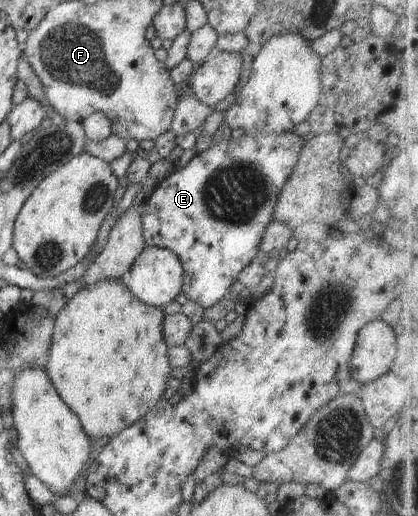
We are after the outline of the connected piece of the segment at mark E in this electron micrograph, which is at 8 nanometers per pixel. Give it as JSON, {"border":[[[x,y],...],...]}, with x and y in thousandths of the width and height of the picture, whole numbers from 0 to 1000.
{"border":[[[670,254],[658,258],[641,258],[641,262],[627,262],[627,258],[584,258],[579,266],[560,269],[550,266],[545,273],[526,273],[526,277],[507,279],[500,289],[493,289],[486,297],[469,297],[464,306],[445,324],[411,333],[404,343],[392,345],[378,360],[368,366],[368,372],[333,403],[333,413],[340,417],[340,457],[352,479],[383,479],[411,486],[416,494],[426,498],[431,512],[438,519],[438,556],[445,576],[459,581],[488,599],[510,595],[517,587],[550,566],[550,562],[565,560],[560,554],[560,543],[572,537],[579,521],[586,521],[610,500],[622,486],[620,473],[624,461],[636,452],[636,444],[646,432],[656,426],[656,401],[665,393],[665,378],[679,362],[679,355],[694,347],[699,331],[708,316],[713,316],[713,304],[725,289],[725,266],[706,260],[701,254]]]}

